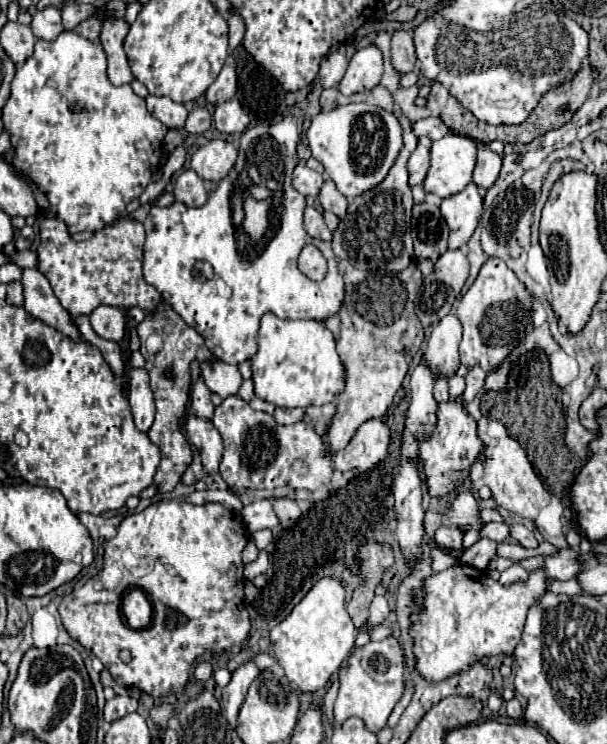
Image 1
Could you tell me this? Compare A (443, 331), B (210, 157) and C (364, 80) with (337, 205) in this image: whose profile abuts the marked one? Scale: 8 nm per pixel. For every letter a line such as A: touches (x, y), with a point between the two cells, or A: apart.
A: apart
B: apart
C: apart

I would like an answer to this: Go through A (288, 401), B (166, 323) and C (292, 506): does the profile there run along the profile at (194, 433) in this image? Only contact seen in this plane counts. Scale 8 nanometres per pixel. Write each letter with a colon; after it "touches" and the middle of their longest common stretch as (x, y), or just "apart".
A: apart
B: touches (184, 431)
C: apart

